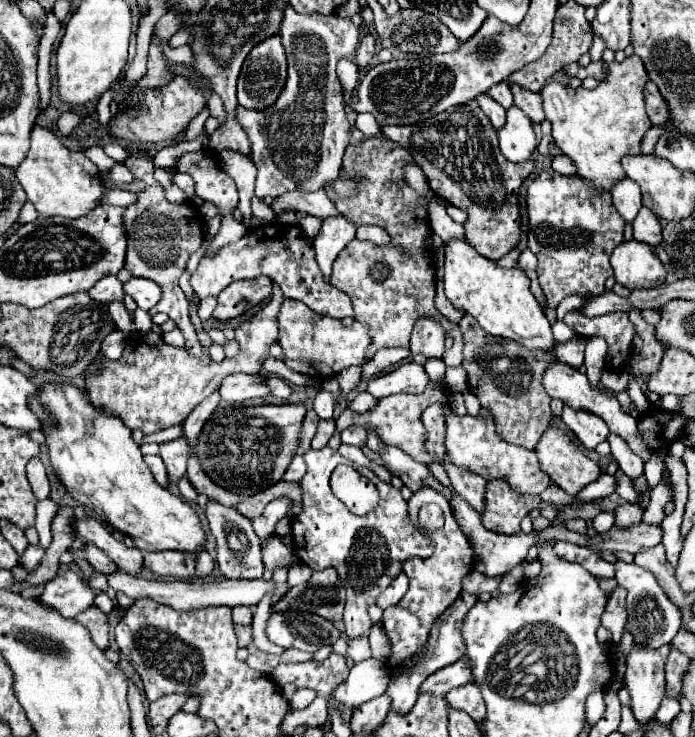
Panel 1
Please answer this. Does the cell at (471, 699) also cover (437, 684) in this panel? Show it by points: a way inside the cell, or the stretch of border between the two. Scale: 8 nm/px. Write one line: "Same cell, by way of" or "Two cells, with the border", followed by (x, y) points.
Two cells, with the border (445, 698), (445, 696), (452, 689), (473, 682)

